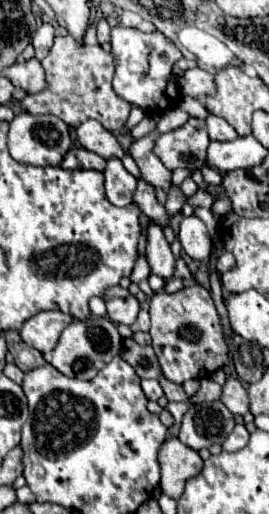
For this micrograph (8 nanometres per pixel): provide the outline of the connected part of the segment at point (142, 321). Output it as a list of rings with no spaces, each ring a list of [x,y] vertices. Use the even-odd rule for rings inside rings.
[[[146,308],[140,310],[136,322],[130,324],[130,330],[132,330],[132,332],[138,332],[138,330],[140,330],[140,332],[148,332],[148,330],[150,330],[150,316],[148,316],[148,310],[146,310]]]

